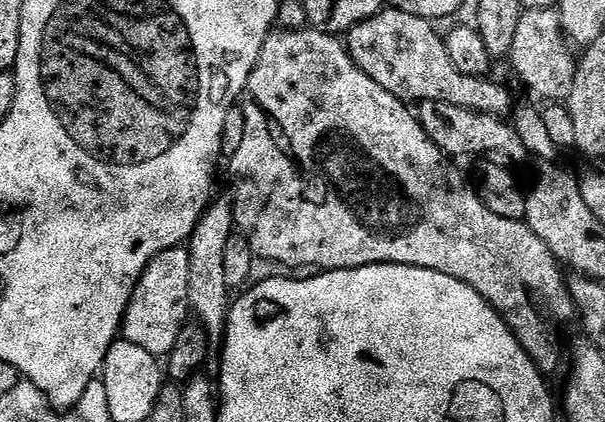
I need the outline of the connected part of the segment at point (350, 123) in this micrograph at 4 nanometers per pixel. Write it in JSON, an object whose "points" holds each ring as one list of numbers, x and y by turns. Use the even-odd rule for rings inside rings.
{"points":[[305,27,303,29,282,29,277,28,275,31,269,33,266,43,262,47,262,51,258,55,256,65,250,71,248,76,248,82,244,88,242,94,242,108,244,110,244,118,246,119,246,135,242,139,241,145,238,147,238,151,230,159,230,165,232,165,232,177,236,180,236,201,231,202,232,206,232,220,235,228,248,240,253,254,262,259,270,259,279,263,286,263,292,266,298,266,300,264,313,264,317,266,321,271,327,271,329,269,357,269,363,265,413,265,419,269,433,269,438,271,442,275,450,275,454,279,458,279,462,283,466,283,470,287,474,287,474,291,478,291,478,295,482,295,482,299,486,304,491,305,497,313,503,317,504,322,508,324,508,328,511,329,512,334,518,339,518,343,523,347,530,356,532,356,532,362,536,364,540,372,545,375,551,375,556,373,560,369,560,360,565,360,566,349,560,346,560,332,567,327,571,321,577,316,576,304,572,302,572,296,568,290,568,281,566,276,564,277,565,270,562,268,559,261,550,251,550,247,546,247,546,243,542,243,542,239,538,239,538,235,534,235,534,231,530,231,530,227,524,221,515,221,514,219,502,219,502,215,494,215,488,210,480,198,476,196,475,188,464,186,464,177,458,170,452,169,453,162,441,151,438,146,435,145,426,135,426,131,420,125,419,116,415,112,412,113,405,102,399,101,394,95,390,95,390,91,386,91,382,87,378,87,378,83,374,83,374,79,370,79,370,75,366,75,366,71,362,71,354,63,354,59,347,51,345,42,341,40,339,36,323,33,317,29,311,27]]}

